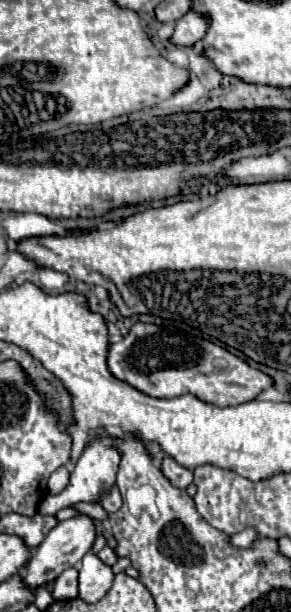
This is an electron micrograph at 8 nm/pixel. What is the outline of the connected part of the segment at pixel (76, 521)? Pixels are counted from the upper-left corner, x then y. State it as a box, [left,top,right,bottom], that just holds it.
[22,515,96,591]

